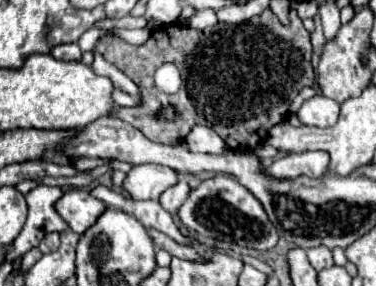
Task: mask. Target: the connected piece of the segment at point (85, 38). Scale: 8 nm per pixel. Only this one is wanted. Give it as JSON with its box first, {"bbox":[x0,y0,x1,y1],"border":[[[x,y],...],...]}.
{"bbox":[79,28,103,52],"border":[[[91,28],[91,30],[87,30],[81,38],[79,38],[79,46],[81,46],[81,50],[83,52],[87,52],[87,50],[93,50],[95,48],[95,44],[97,44],[97,40],[101,38],[101,34],[103,34],[103,30],[97,30],[97,28]]]}

